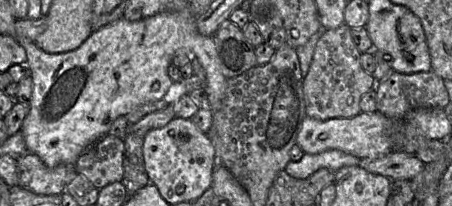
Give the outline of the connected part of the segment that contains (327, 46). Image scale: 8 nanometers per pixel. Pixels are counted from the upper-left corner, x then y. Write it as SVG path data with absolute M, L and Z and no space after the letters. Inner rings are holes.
M345 23L336 29L327 29L323 33L323 35L320 37L320 39L318 40L318 42L316 44L314 55L313 55L308 73L303 78L303 93L304 93L304 100L305 100L306 115L308 115L309 117L312 117L314 119L318 119L318 120L328 120L328 119L332 119L332 118L354 117L361 112L359 103L360 103L362 96L365 93L367 93L368 91L370 91L371 89L375 88L375 86L377 84L377 80L374 78L374 76L372 74L368 74L362 68L361 54L362 53L360 53L360 51L357 49L357 46L353 40L352 35L351 35L351 28L348 27Z

